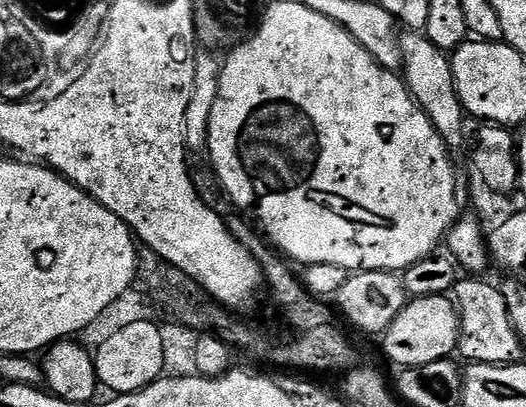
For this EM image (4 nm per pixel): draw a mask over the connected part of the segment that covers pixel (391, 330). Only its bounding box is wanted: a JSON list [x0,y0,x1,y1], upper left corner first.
[383,295,461,369]

